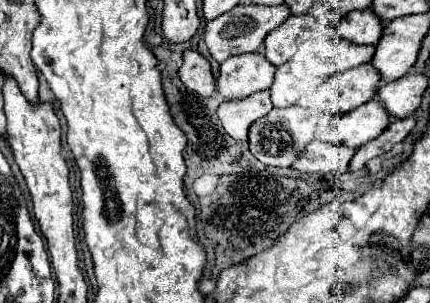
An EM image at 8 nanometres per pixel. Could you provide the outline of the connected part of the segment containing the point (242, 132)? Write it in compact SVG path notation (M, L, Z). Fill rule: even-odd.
M261 91L245 99L223 101L217 109L217 115L229 135L233 135L237 141L247 141L251 123L265 117L271 109L273 109L273 103L271 103L269 91Z

